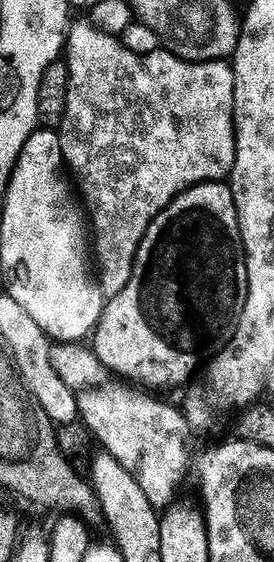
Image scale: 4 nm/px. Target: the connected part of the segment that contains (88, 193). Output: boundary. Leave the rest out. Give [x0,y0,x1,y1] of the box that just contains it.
[58,31,236,298]

